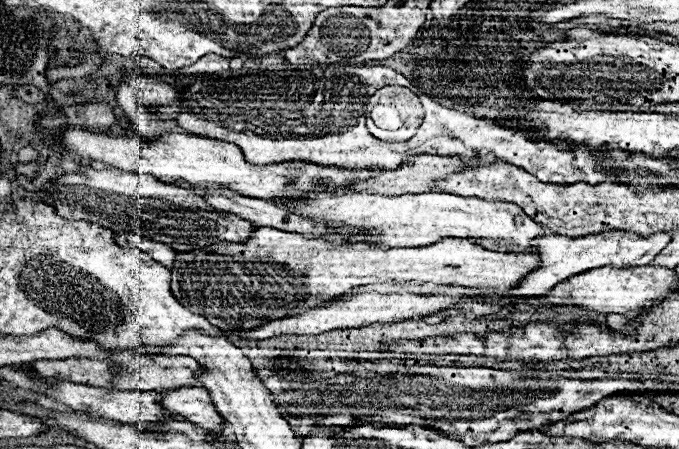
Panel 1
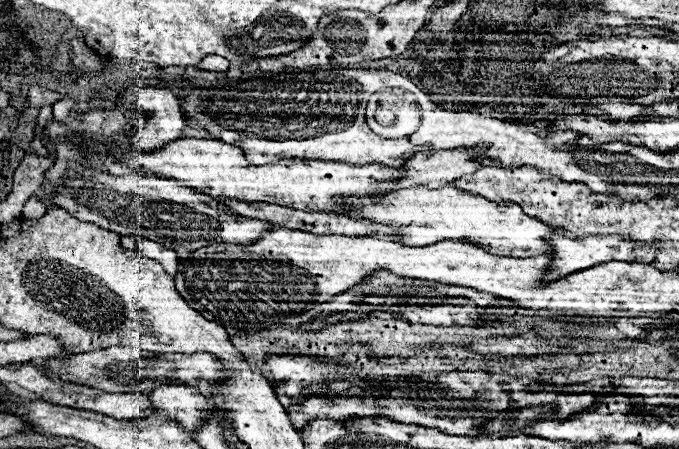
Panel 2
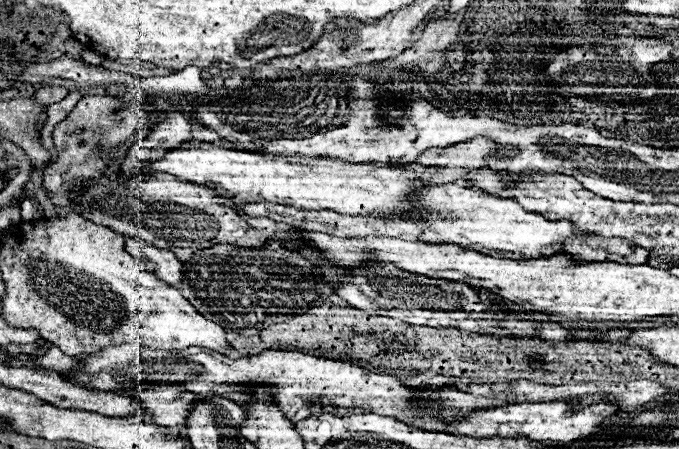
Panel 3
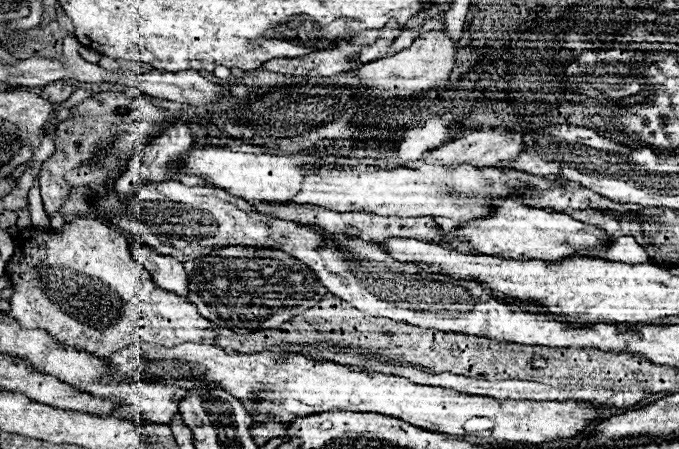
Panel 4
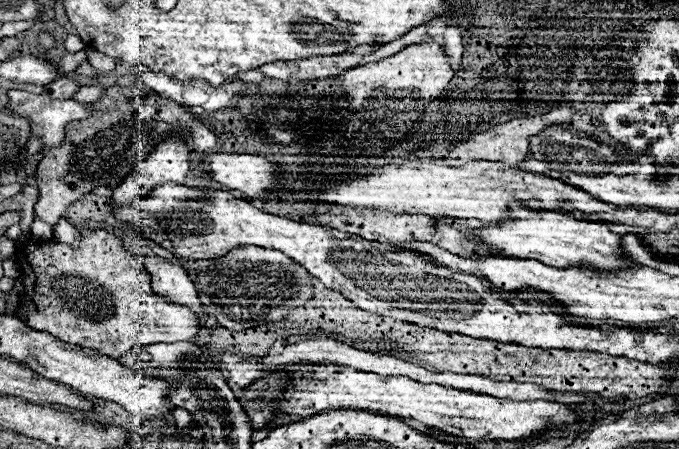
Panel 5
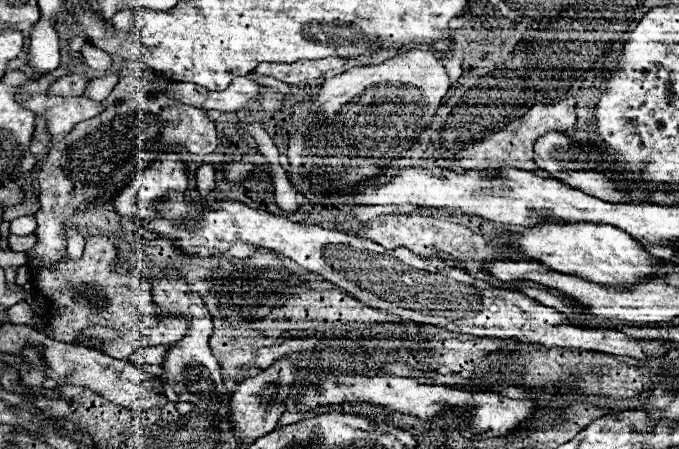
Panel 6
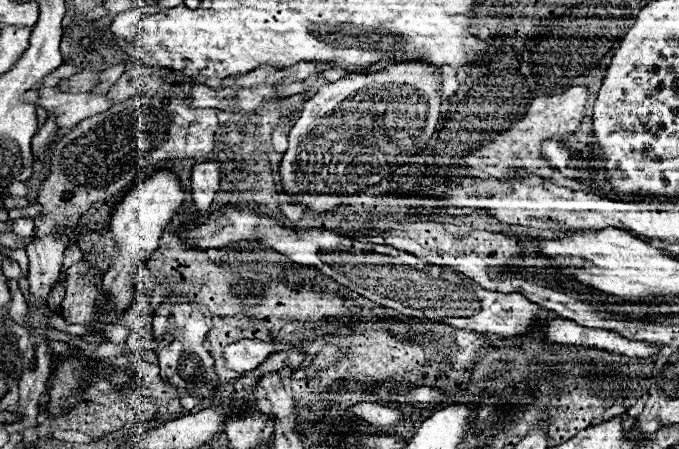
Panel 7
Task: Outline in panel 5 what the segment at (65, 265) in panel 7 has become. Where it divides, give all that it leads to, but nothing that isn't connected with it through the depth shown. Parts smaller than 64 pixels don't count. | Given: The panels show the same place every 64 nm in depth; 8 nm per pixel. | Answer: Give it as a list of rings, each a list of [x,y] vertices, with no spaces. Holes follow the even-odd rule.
[[[63,218],[56,224],[54,234],[59,242],[69,244],[73,248],[77,248],[81,239],[80,232]]]

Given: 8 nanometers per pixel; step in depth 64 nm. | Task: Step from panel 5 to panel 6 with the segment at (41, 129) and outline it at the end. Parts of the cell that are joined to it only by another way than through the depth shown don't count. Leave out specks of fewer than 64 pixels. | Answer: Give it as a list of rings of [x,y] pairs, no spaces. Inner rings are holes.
[[[20,92],[16,94],[16,102],[28,106],[36,114],[44,116],[48,122],[48,132],[52,138],[64,138],[74,124],[88,120],[100,112],[104,112],[104,104],[90,100],[86,96],[54,96],[46,94],[30,94]]]

